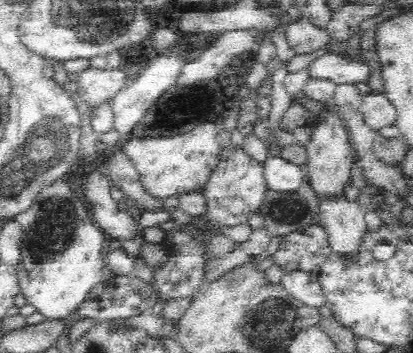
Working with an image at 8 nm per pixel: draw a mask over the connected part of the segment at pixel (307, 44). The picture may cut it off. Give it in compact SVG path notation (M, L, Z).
M306 16L292 20L285 30L288 44L296 54L305 54L326 46L330 36L326 29L315 26Z

